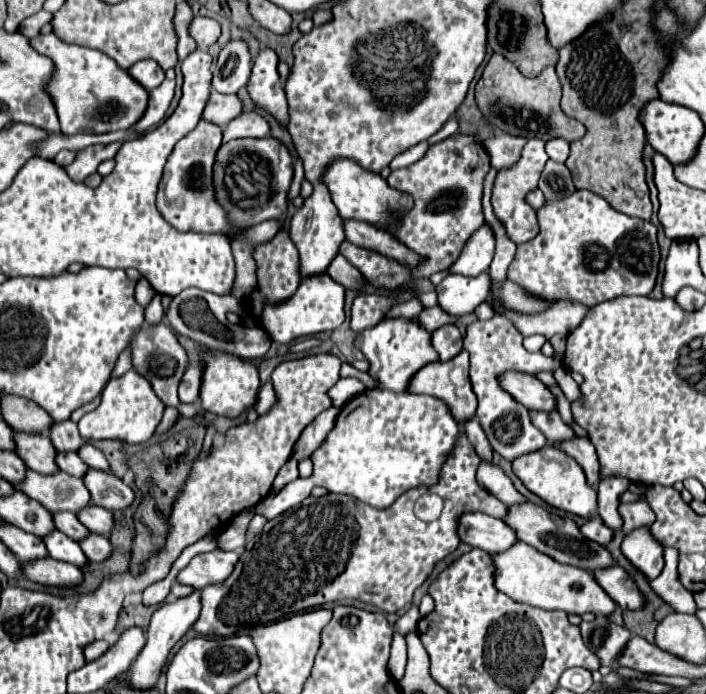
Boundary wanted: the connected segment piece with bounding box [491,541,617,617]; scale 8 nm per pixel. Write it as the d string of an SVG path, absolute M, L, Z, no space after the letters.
M513 543L511 549L501 551L491 555L493 559L493 579L495 579L495 587L509 595L511 599L519 601L519 603L527 603L533 607L541 607L541 609L561 609L565 613L601 613L601 615L609 615L615 611L615 603L611 601L611 597L607 597L607 593L603 593L603 589L597 585L597 581L591 577L591 573L587 573L585 569L573 567L573 565L563 565L557 563L555 559L547 557L545 553L539 553L535 547L527 545L527 543Z

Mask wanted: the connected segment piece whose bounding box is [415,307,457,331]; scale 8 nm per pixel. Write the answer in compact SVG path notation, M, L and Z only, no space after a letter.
M431 307L431 309L423 309L415 321L425 329L425 331L435 331L439 329L441 325L447 325L447 323L455 323L457 317L447 317L439 307Z

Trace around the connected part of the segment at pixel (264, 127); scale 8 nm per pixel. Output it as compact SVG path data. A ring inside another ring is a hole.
M241 113L229 125L223 127L223 143L233 139L261 139L269 135L267 121L257 113Z

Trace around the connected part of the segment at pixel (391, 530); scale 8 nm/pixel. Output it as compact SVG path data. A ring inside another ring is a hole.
M461 431L443 463L437 485L409 489L387 509L375 511L371 505L341 493L307 497L267 521L263 531L247 541L249 549L241 553L227 581L207 585L201 591L203 609L193 625L195 631L209 637L243 635L253 625L271 623L289 613L293 615L343 599L373 603L383 613L397 613L411 603L413 591L429 577L435 563L457 549L457 519L463 513L481 511L491 517L503 517L507 511L497 497L477 483L475 471L479 463L479 455ZM425 491L437 493L445 501L441 517L431 523L413 515L413 503Z

